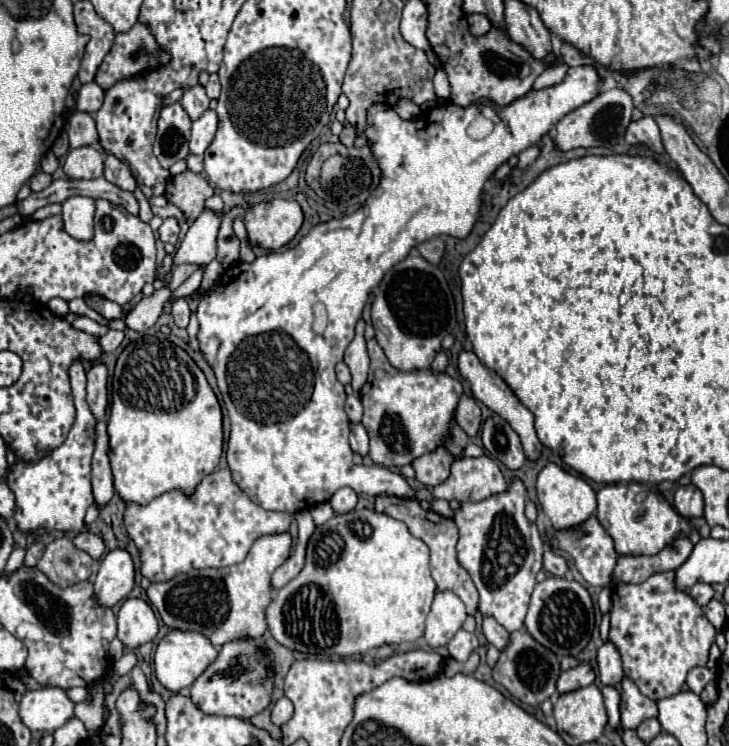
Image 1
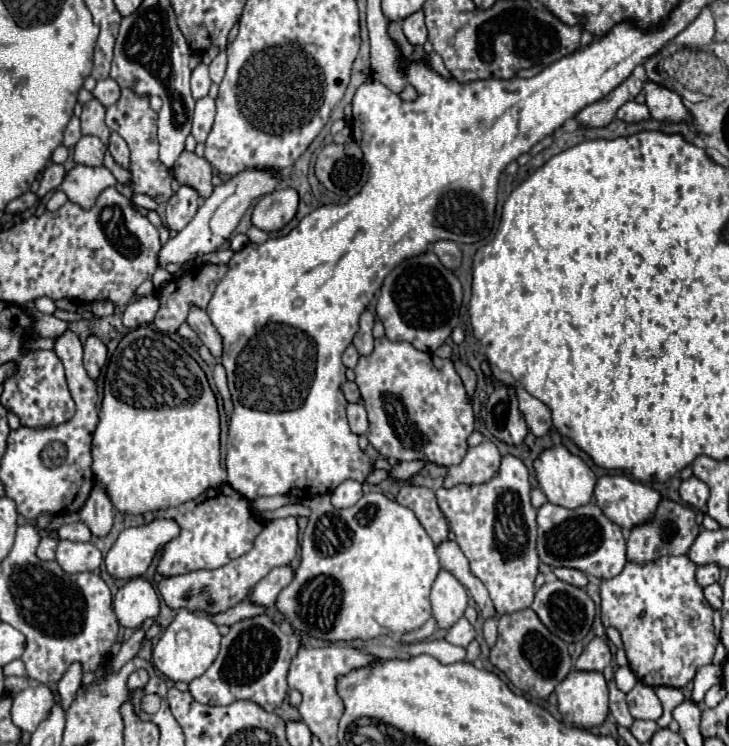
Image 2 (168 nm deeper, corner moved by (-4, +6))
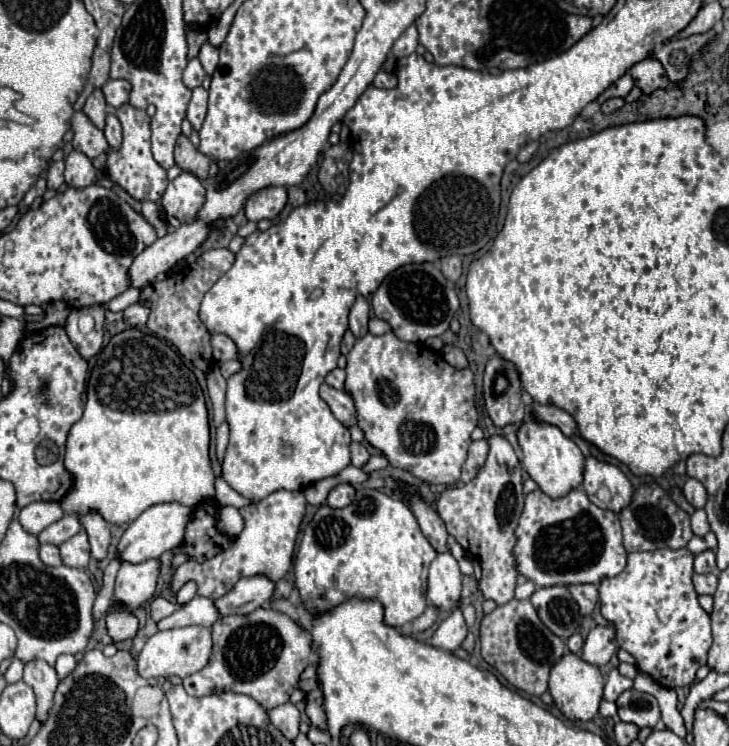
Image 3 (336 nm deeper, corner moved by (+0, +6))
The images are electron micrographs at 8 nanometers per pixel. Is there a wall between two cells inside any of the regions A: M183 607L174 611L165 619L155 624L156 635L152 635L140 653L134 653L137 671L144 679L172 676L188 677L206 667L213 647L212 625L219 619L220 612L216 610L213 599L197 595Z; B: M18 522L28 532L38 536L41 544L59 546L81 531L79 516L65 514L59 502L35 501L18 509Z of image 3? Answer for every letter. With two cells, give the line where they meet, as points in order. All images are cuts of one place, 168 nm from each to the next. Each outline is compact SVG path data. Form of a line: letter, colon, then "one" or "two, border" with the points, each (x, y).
A: two, border (210, 628), (201, 624), (189, 624), (187, 626), (156, 629)
B: two, border (65, 514), (48, 524), (36, 535)

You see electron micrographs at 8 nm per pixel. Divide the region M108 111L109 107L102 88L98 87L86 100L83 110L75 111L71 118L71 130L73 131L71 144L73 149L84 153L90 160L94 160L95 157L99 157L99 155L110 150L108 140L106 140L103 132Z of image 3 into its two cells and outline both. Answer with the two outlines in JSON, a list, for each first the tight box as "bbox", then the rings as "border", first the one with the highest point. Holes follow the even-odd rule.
[{"bbox":[83,87,109,130],"border":[[[98,87],[86,100],[83,113],[92,120],[94,125],[98,126],[100,130],[103,130],[108,111],[109,107],[102,88]]]},{"bbox":[71,110,110,160],"border":[[[83,110],[73,113],[71,130],[73,131],[71,140],[73,149],[84,153],[88,159],[94,160],[95,157],[110,150],[103,130],[94,125],[92,120],[83,113]]]}]

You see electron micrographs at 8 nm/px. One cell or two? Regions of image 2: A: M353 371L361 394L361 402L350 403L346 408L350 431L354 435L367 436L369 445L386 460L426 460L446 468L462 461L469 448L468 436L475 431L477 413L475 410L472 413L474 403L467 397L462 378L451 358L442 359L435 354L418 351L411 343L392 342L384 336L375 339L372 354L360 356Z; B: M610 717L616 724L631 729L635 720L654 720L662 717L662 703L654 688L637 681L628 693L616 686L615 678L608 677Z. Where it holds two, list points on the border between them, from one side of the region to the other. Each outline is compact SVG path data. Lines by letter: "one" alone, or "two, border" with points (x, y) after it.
A: two, border (361, 402), (368, 421), (367, 435)
B: two, border (626, 693), (624, 697), (625, 703), (629, 714), (634, 720)

